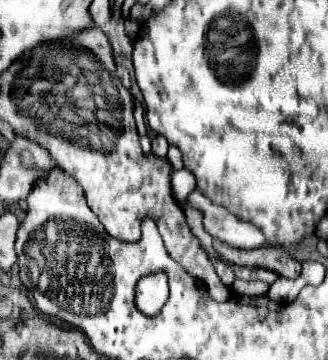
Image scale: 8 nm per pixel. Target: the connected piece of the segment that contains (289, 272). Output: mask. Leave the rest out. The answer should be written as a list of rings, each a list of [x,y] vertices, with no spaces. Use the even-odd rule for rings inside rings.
[[[214,239],[214,249],[224,261],[228,261],[232,265],[266,267],[286,279],[296,279],[302,269],[300,261],[290,257],[282,247],[274,247],[274,245],[266,245],[266,247],[260,247],[254,251],[240,251],[240,249],[234,249],[234,247],[224,245],[222,241]]]

